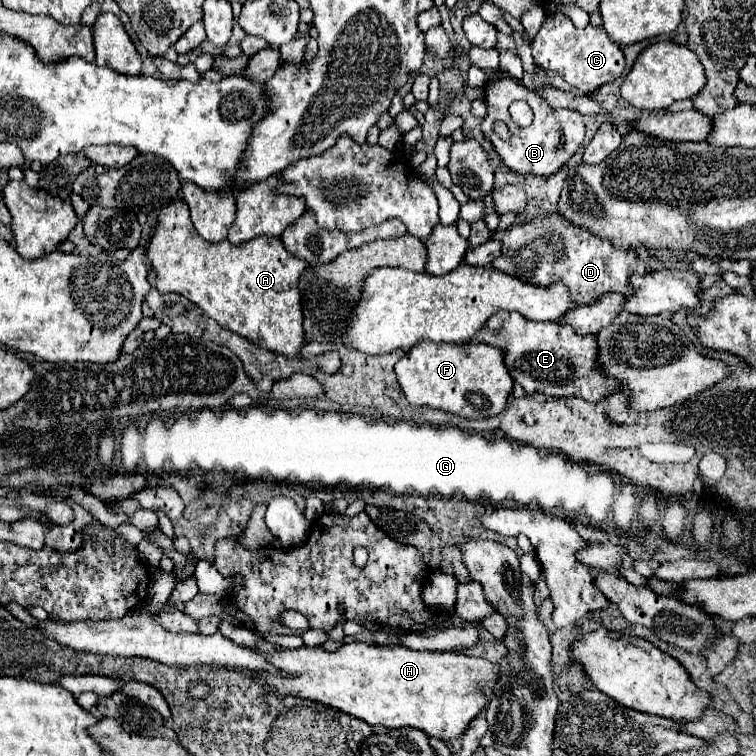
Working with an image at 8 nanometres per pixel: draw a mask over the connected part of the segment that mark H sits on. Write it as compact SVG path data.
M350 642L350 644L344 644L340 646L338 650L334 652L326 652L326 650L320 650L320 648L310 648L310 646L302 646L302 648L296 648L296 650L284 650L280 654L268 654L268 660L270 664L274 664L276 668L280 668L282 672L286 672L286 676L262 676L258 674L266 684L268 684L268 690L276 690L278 696L286 696L286 694L292 694L292 696L300 696L300 698L308 698L308 700L316 700L316 702L322 702L326 706L332 706L336 710L342 710L350 716L356 716L368 724L380 724L384 728L404 728L404 726L412 726L412 728L418 728L422 732L426 732L430 738L440 738L440 740L454 740L454 738L460 738L466 734L466 730L470 728L470 722L478 716L478 712L482 712L486 708L486 702L490 702L490 690L494 688L494 682L498 682L498 674L500 674L500 666L486 660L486 658L474 658L474 656L466 656L466 654L460 654L460 652L430 652L430 650L412 650L412 648L404 648L404 646L374 646L374 644L368 644L368 642Z

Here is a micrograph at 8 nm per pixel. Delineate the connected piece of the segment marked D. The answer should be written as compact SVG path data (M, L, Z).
M540 212L534 220L516 224L504 232L496 232L492 234L492 238L502 240L504 244L502 256L492 262L492 268L540 286L564 282L570 288L574 302L578 304L596 302L602 294L608 292L630 294L630 276L634 274L634 262L636 274L646 272L646 266L642 260L638 260L636 252L616 250L608 240L598 238L588 230L574 228L572 222L564 220L556 212Z

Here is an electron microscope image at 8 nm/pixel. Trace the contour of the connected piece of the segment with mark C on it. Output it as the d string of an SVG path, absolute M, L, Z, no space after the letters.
M548 14L538 36L532 40L532 56L536 66L544 70L554 70L564 76L564 80L584 94L598 90L600 86L616 80L624 70L622 48L610 40L604 30L594 26L576 28L564 14Z

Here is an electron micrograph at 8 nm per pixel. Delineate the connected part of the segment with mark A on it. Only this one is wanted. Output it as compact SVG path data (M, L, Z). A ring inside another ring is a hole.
M174 200L158 214L158 224L152 230L148 244L148 258L152 262L152 268L156 270L156 288L160 292L178 292L186 296L220 326L286 358L296 358L300 354L300 348L306 344L302 330L302 296L298 294L298 278L308 264L286 252L280 238L258 236L242 246L232 246L228 240L210 244L202 240L194 230L186 202Z

